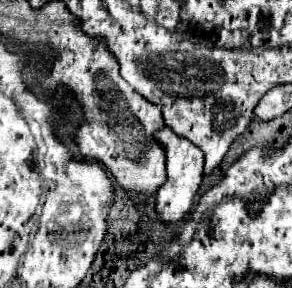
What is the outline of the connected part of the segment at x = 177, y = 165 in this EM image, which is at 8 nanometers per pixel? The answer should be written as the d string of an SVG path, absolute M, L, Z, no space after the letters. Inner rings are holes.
M164 126L162 130L158 130L154 134L154 140L164 146L166 152L166 182L158 188L156 196L158 196L158 216L162 222L170 224L170 222L180 222L194 206L194 196L198 192L198 186L202 182L202 174L204 174L204 152L194 146L192 142L176 136L168 126Z

